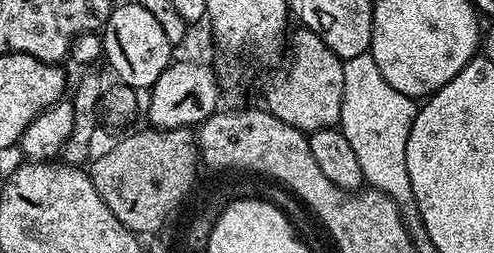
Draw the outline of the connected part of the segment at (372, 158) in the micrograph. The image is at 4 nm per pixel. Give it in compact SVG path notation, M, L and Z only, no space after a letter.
M372 54L356 56L343 66L343 110L340 129L359 158L364 183L387 194L402 206L413 204L411 178L407 174L407 134L411 134L418 105L414 97L399 94L375 66Z

